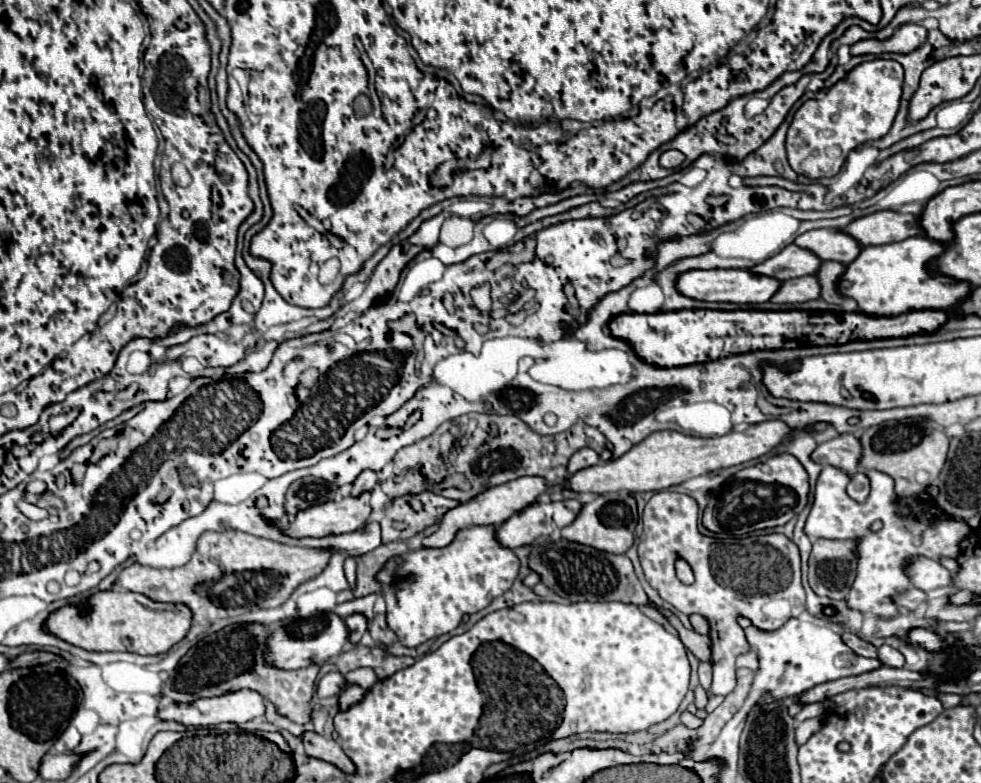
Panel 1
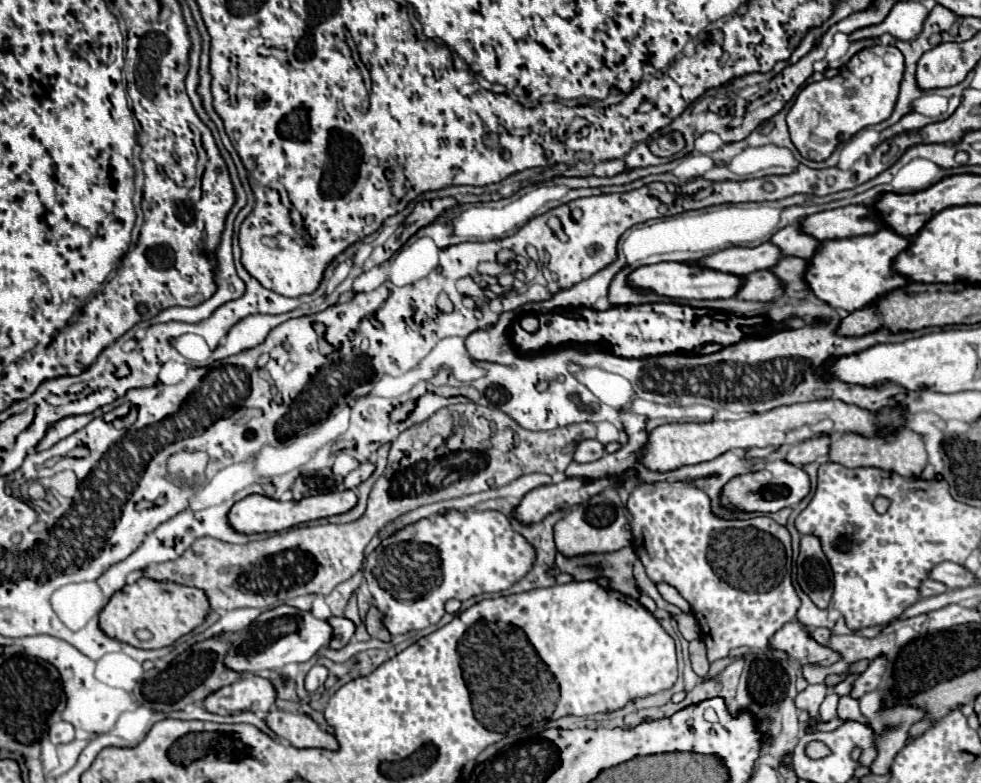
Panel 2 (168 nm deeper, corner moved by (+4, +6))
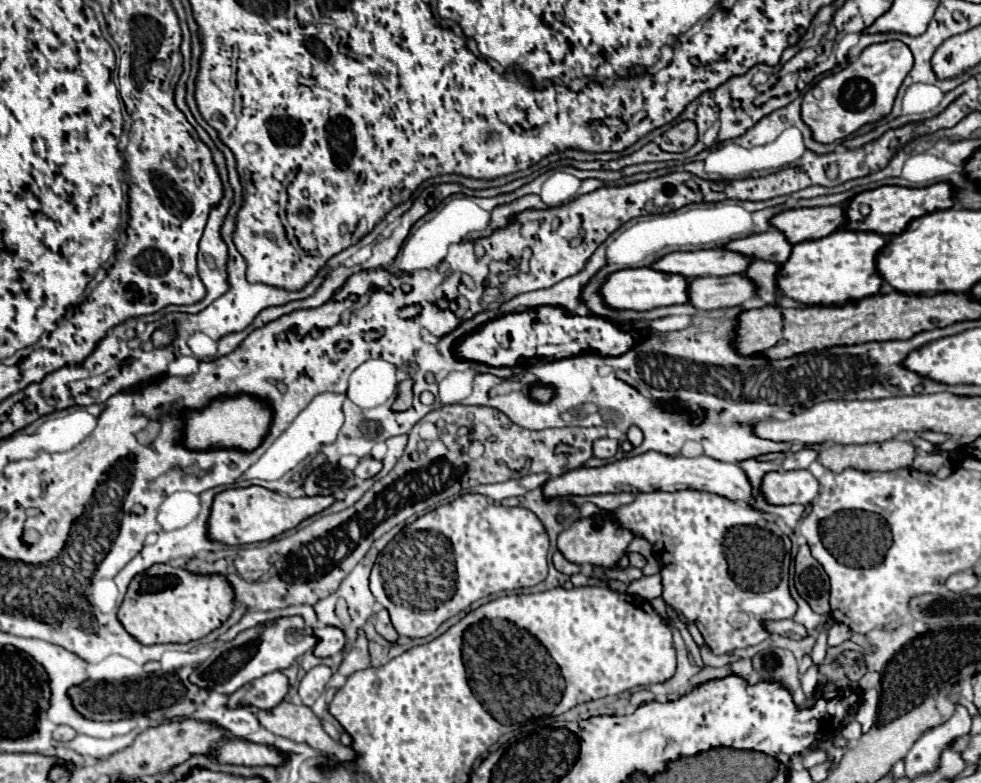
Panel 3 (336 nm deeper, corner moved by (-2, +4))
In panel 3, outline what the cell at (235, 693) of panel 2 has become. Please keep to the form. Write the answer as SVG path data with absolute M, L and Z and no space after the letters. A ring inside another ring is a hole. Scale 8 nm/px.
M273 671L243 685L233 695L227 695L227 707L273 709L277 703L281 703L287 697L287 691L289 691L287 677L281 671Z

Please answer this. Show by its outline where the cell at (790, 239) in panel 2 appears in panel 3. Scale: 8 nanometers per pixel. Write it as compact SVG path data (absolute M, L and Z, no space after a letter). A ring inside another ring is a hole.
M777 229L731 241L725 247L737 253L755 257L755 259L775 261L779 265L785 263L785 259L789 259L789 251L793 251L793 245L789 243L789 239L785 239L785 235L781 235L781 231Z

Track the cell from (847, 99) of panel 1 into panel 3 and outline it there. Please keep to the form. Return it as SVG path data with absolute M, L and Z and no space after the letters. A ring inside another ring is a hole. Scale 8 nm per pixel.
M885 41L863 49L843 71L823 77L815 83L801 103L801 119L811 129L813 139L819 143L833 143L849 139L857 129L867 123L877 123L891 113L895 95L913 67L913 55L901 41Z

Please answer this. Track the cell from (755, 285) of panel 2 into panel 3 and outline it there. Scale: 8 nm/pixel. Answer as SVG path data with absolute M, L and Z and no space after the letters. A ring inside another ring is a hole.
M747 275L699 277L689 283L689 303L703 311L739 307L753 297L757 297L757 285Z

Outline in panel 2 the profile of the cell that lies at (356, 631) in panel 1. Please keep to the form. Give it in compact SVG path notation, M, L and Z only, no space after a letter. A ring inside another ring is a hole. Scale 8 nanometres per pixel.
M329 617L327 623L333 629L333 637L329 641L329 649L341 649L353 639L355 625L349 619L345 619L345 617Z

